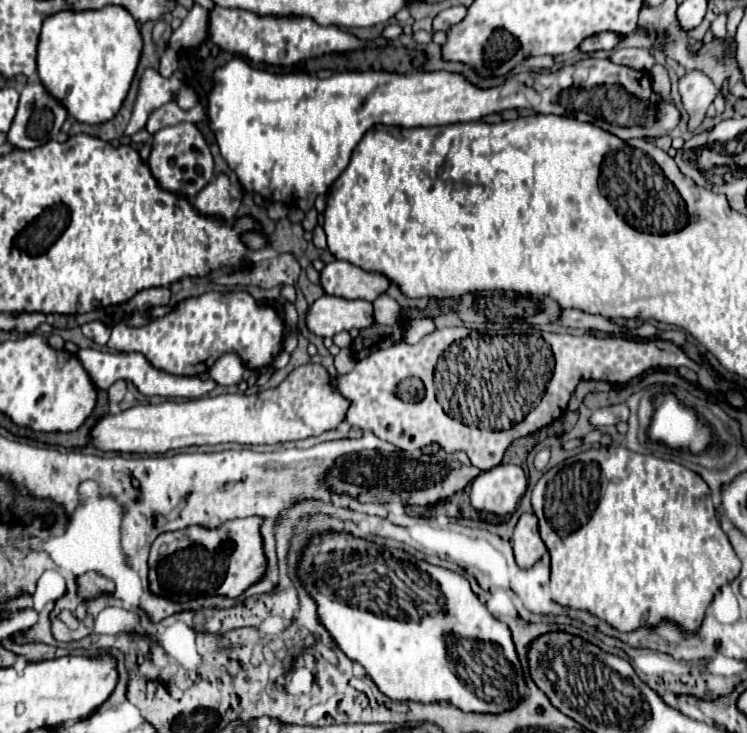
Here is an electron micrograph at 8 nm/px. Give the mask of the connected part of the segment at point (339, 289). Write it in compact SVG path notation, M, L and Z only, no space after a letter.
M333 260L325 264L319 274L323 292L327 296L337 296L345 300L359 298L371 302L389 288L389 280L385 276L361 270L359 266L345 260Z

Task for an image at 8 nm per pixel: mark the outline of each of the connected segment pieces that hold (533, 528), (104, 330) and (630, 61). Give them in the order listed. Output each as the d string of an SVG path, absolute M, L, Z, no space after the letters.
M531 512L521 514L511 542L513 542L515 562L517 562L519 568L531 568L547 552L547 548L543 546L543 540L539 538L537 518Z
M89 322L89 324L83 324L83 334L97 344L107 344L111 332L103 322Z
M615 48L609 56L613 64L629 66L641 72L649 72L653 66L653 56L645 48Z

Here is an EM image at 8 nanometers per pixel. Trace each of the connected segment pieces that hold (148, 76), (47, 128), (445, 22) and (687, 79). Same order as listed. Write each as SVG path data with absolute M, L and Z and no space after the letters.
M145 68L143 76L139 80L139 92L135 98L135 106L131 112L131 120L127 125L125 134L131 136L135 132L145 128L145 124L151 112L167 104L173 94L181 86L181 72L175 72L171 78L163 78L155 68Z
M39 82L35 86L25 86L5 142L19 150L33 150L55 140L65 118L67 112L63 106L59 106Z
M453 6L453 8L447 8L443 12L439 12L433 20L433 30L443 30L447 32L451 26L459 24L461 20L465 18L467 14L467 8L464 6Z
M693 70L679 80L679 92L683 110L689 114L687 130L693 132L705 120L707 108L721 90L703 72Z

